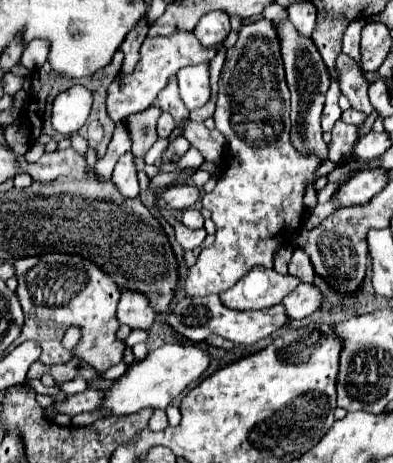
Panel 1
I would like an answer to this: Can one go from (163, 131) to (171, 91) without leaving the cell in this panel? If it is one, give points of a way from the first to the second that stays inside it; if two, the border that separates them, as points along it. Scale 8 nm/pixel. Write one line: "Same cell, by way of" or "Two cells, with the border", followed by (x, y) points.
Two cells, with the border (164, 112), (170, 113), (173, 116), (173, 119), (175, 119), (175, 121), (178, 124)

